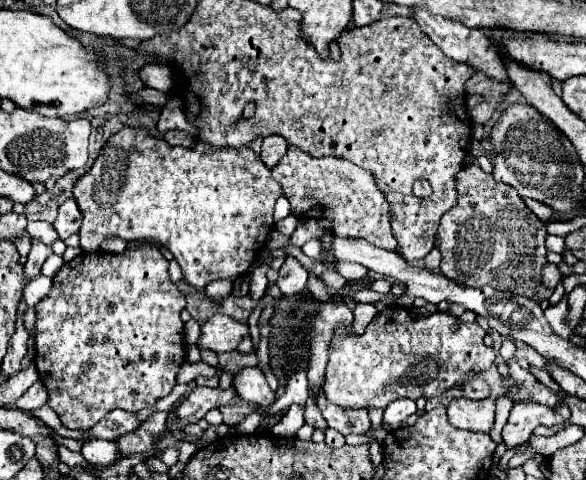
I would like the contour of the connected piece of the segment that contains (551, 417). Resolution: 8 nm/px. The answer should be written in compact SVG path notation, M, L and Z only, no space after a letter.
M563 402L555 407L547 407L539 403L515 403L511 409L511 417L503 427L503 443L507 449L519 447L527 443L535 427L561 425L569 417L570 409Z

